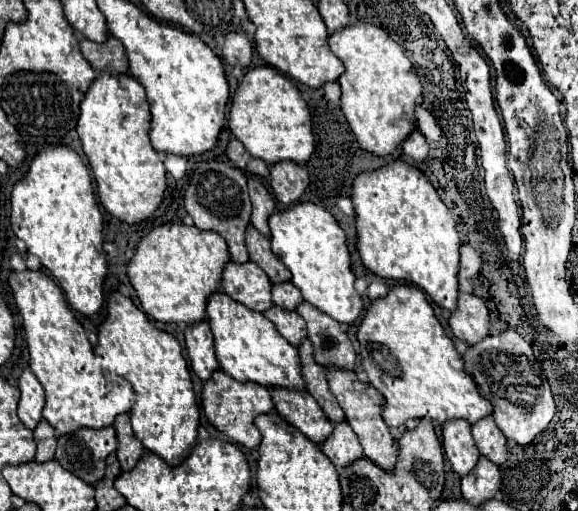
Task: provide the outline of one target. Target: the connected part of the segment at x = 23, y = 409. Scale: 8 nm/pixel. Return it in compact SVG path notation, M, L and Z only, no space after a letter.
M26 369L20 377L20 403L18 403L18 417L22 419L22 423L34 431L36 423L42 421L42 407L44 407L44 387L40 385L40 381L36 379L36 375Z

